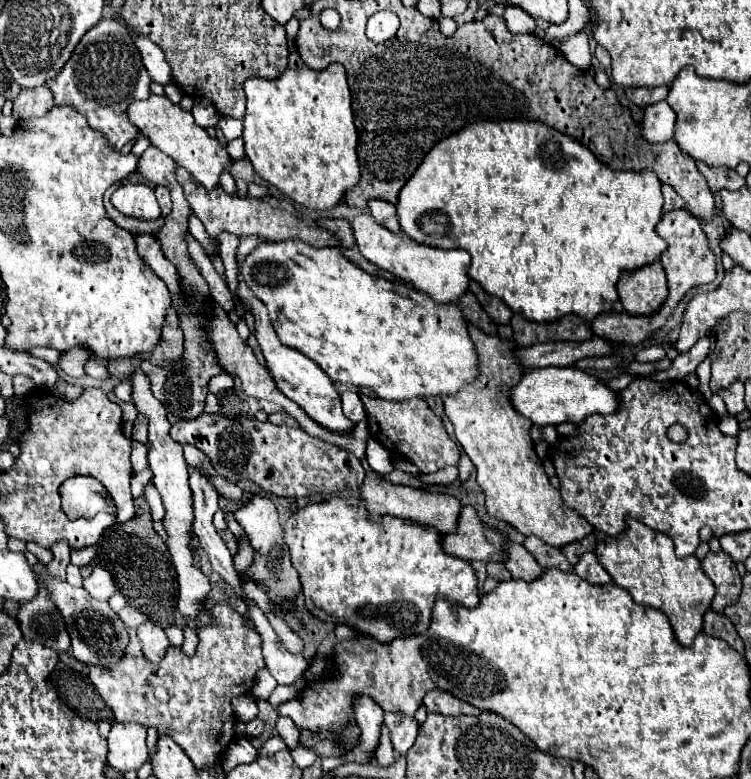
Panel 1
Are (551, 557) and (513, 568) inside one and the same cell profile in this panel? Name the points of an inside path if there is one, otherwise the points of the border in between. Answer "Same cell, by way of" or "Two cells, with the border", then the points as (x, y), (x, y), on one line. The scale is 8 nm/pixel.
Two cells, with the border (523, 544), (524, 548), (526, 548), (526, 550), (536, 559), (536, 562), (540, 564), (540, 566), (544, 570)

